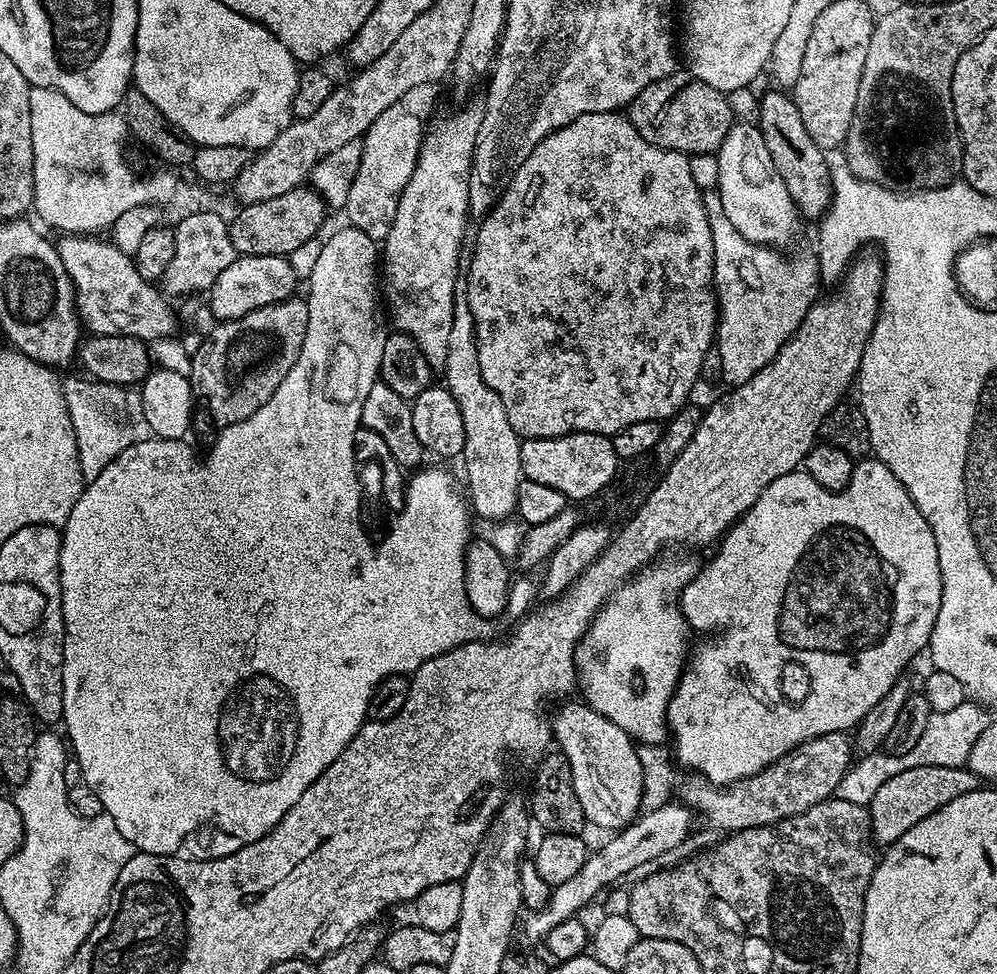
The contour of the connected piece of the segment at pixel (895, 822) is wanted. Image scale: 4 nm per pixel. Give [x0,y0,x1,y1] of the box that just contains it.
[870,766,981,846]

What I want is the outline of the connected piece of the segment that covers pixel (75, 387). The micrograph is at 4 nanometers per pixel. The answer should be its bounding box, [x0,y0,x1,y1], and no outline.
[63,378,130,481]

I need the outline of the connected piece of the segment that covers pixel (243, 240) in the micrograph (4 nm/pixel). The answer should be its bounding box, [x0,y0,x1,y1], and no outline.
[228,186,326,256]

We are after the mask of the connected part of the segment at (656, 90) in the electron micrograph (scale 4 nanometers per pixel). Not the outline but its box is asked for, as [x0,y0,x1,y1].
[626,70,734,156]

